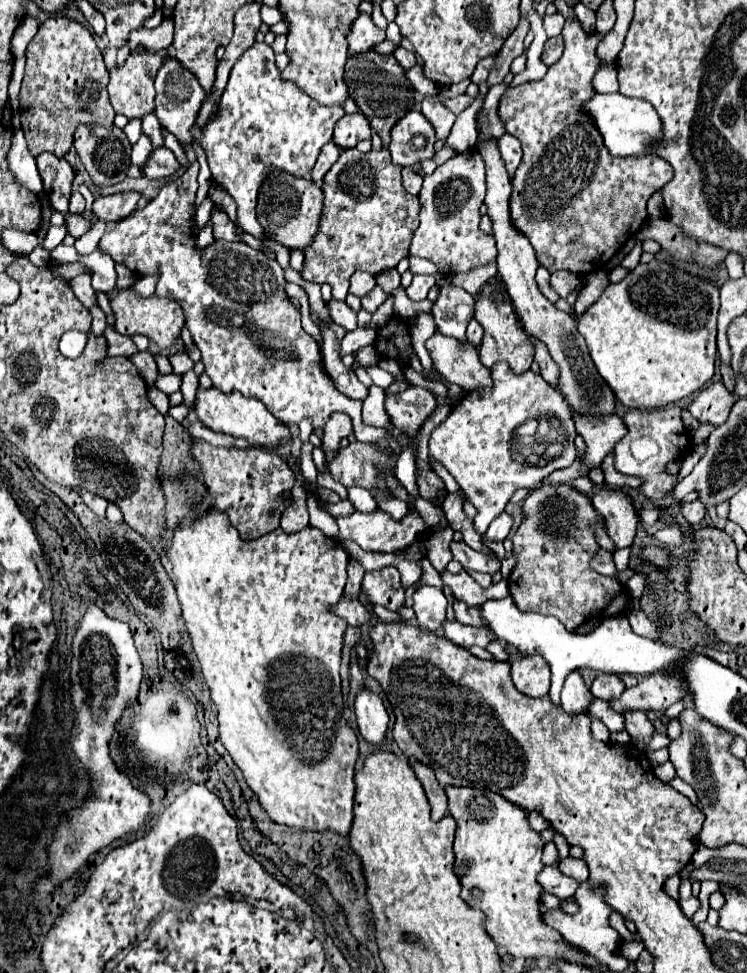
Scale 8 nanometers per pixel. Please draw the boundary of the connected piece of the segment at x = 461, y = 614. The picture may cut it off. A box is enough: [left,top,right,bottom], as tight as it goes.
[453,600,483,626]

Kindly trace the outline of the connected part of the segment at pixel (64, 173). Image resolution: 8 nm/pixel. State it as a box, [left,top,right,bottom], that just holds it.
[37,154,73,214]

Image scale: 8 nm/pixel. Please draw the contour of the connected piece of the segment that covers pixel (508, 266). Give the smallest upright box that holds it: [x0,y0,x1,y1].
[477,140,615,416]

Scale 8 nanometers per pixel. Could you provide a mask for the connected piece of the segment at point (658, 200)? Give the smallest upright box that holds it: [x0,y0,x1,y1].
[649,192,665,218]

